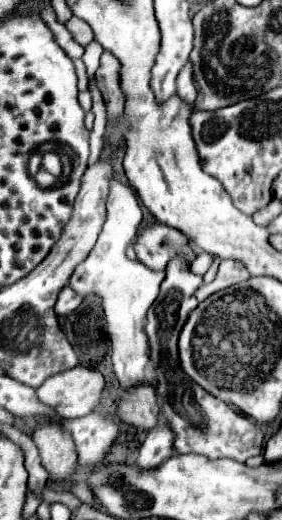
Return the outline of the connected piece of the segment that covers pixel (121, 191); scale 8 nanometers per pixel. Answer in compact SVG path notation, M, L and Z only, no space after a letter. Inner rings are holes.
M111 178L107 196L107 218L97 238L97 244L89 256L75 268L69 286L85 298L87 294L97 294L101 298L103 318L107 320L107 336L111 340L111 360L117 380L123 388L131 388L145 382L145 364L149 362L149 346L145 336L145 314L159 294L159 286L165 280L165 272L149 270L139 260L127 258L125 250L135 240L139 224L143 220L141 206L131 186L121 184Z

